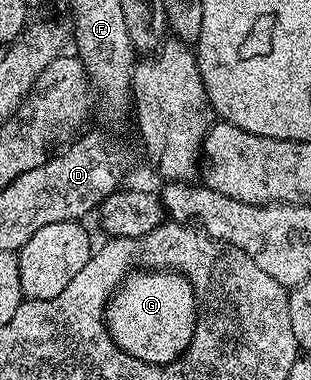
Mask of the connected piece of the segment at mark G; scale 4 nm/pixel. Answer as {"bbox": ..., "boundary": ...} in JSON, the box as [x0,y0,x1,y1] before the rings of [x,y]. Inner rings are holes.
{"bbox":[107,270,199,364],"boundary":[[[135,270],[107,304],[107,333],[123,352],[146,364],[169,364],[191,345],[199,306],[187,277],[178,270]]]}

